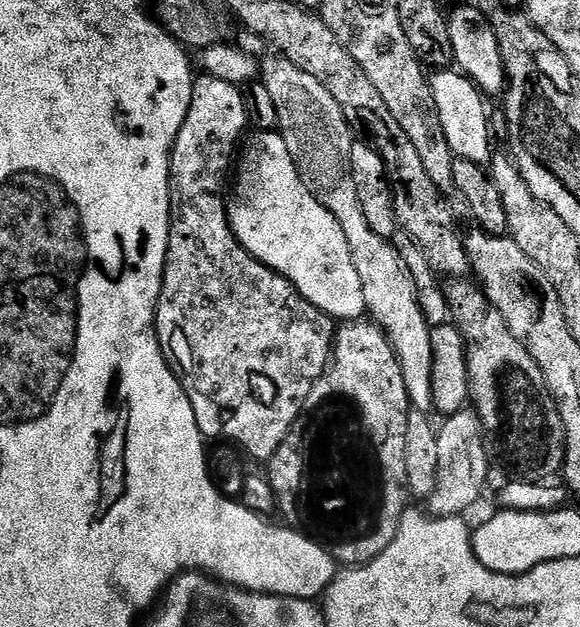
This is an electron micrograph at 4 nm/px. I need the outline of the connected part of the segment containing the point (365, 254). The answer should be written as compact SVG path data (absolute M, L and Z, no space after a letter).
M271 54L262 60L262 83L270 92L274 109L277 110L277 125L281 138L286 142L286 150L290 150L290 158L294 158L294 166L300 172L300 181L308 190L326 206L330 214L342 226L342 234L346 234L346 242L350 242L350 254L354 258L354 270L358 270L358 278L362 278L362 294L367 315L384 329L388 341L396 352L398 362L402 366L402 378L406 382L408 403L415 411L425 414L433 411L432 406L432 343L426 318L418 306L418 294L414 290L414 282L410 278L410 270L402 262L396 247L384 240L370 226L366 226L366 218L362 214L362 206L358 202L358 190L354 190L354 178L350 166L350 150L354 143L354 130L346 122L338 102L330 95L330 90L318 82L318 78L310 78L306 70L294 66L285 56Z

